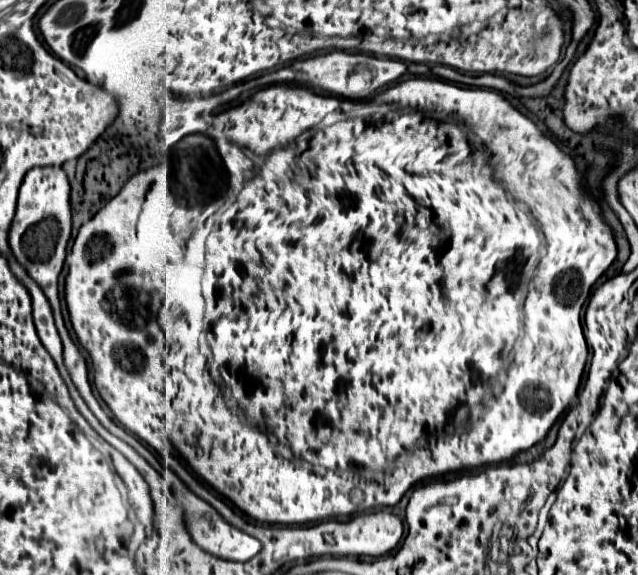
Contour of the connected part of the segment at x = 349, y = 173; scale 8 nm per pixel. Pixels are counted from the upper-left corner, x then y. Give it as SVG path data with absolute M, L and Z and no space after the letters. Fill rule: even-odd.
M417 77L417 78L411 78L411 79L409 79L409 80L406 80L406 81L404 81L404 82L400 82L400 83L398 83L398 84L396 84L396 85L394 85L394 86L392 86L392 87L390 87L390 88L388 88L388 89L387 89L387 90L385 90L385 91L383 91L383 92L381 92L381 93L378 93L378 94L377 94L377 95L375 95L375 96L374 96L374 97L373 97L373 98L372 98L372 100L370 100L370 99L369 99L369 100L368 100L368 99L364 99L364 100L358 100L358 101L351 101L351 100L342 100L342 99L340 99L340 98L337 98L337 97L333 97L333 96L322 96L322 95L321 95L321 94L317 94L317 93L316 93L316 92L315 92L315 91L314 91L314 90L312 90L312 88L310 88L310 87L308 87L308 86L305 86L305 85L300 85L300 84L273 84L273 85L270 85L270 86L268 86L268 87L266 87L266 88L263 88L263 90L259 90L259 91L257 91L257 92L255 92L255 94L253 94L253 96L251 96L251 98L249 98L249 100L245 100L245 102L243 102L243 104L241 104L241 106L237 106L237 108L229 108L229 110L223 110L223 112L219 112L219 114L215 114L215 116L209 116L209 120L205 120L205 134L209 134L209 136L229 136L229 140L233 140L233 144L237 144L237 146L241 146L241 148L245 148L245 152L247 152L247 154L249 154L249 156L253 156L253 158L255 158L255 160L259 160L259 164L257 164L257 166L254 166L254 167L255 167L255 176L253 176L253 178L251 178L251 180L247 180L247 182L245 182L245 184L243 184L243 188L241 188L241 192L239 192L239 194L237 194L237 198L235 198L235 202L231 202L231 204L230 204L230 206L229 206L229 207L226 207L226 200L223 200L223 198L221 198L221 200L217 200L217 202L219 202L219 208L217 208L217 211L216 211L216 212L215 212L215 214L213 214L213 216L211 216L211 218L209 218L209 206L199 206L199 208L195 208L195 210L193 210L193 212L191 212L191 218L187 218L187 220L185 220L185 242L187 242L187 243L185 243L185 244L187 244L187 245L186 245L186 250L185 250L185 252L183 252L183 253L185 253L185 254L184 254L184 257L183 257L183 259L182 259L182 260L181 260L181 262L180 262L180 263L178 263L178 262L176 262L176 263L173 263L173 264L172 264L172 267L174 267L174 268L191 268L191 269L192 269L192 268L193 268L193 269L194 269L194 268L199 268L199 272L201 272L201 268L203 268L203 279L202 279L202 281L201 281L201 284L202 284L202 288L203 288L203 292L207 292L207 296L213 296L213 303L206 303L206 308L201 308L201 310L187 310L187 308L185 308L185 306L183 306L183 314L159 314L159 320L161 320L161 324L167 324L167 344L153 344L153 336L149 336L149 334L147 334L147 332L145 332L145 330L147 330L147 328L149 328L149 326L157 326L157 312L159 312L159 310L155 310L155 308L161 308L161 300L163 300L163 280L161 280L161 270L157 270L157 268L155 268L155 264L153 264L153 262L151 262L151 258L147 258L147 254L143 254L143 252L141 252L141 248L139 248L139 242L137 242L137 238L135 238L135 226L137 226L137 218L139 218L139 212L141 212L141 206L143 206L143 202L145 202L145 194L147 194L147 192L149 192L149 188L151 188L151 184L153 184L153 176L151 176L151 174L149 174L149 172L139 172L139 174L135 174L135 176L133 176L133 178L131 178L131 180L129 180L129 182L127 182L127 184L125 184L125 186L123 186L123 188L121 188L121 192L119 192L119 194L117 194L117 196L115 196L115 198L113 198L113 200L111 200L111 202L107 202L107 204L105 204L105 206L103 206L103 208L101 208L101 210L99 210L99 212L97 212L97 214L95 214L95 216L93 216L93 218L91 218L91 220L87 220L87 222L85 222L85 224L83 224L83 226L81 226L81 228L79 228L79 234L77 234L77 238L75 238L75 242L73 242L73 248L71 248L71 252L69 252L69 256L67 256L67 268L69 268L69 270L67 270L67 276L65 276L65 302L67 302L67 310L69 310L69 320L71 320L71 324L73 324L73 330L75 330L75 334L77 334L77 340L79 340L79 344L81 344L81 346L83 346L83 348L85 348L85 350L87 350L87 352L89 352L89 356L91 356L91 364L93 364L93 368L95 368L95 386L97 386L97 390L99 390L99 394L101 394L101 398L103 398L103 400L105 400L105 404L107 404L107 406L109 406L109 408L111 408L111 412L113 412L113 416L115 416L115 418L116 418L116 420L121 420L121 425L122 425L122 426L123 426L123 427L125 427L125 428L127 428L127 429L128 429L128 430L129 430L129 431L130 431L130 433L132 433L132 434L133 434L133 428L131 428L131 424L133 424L133 420L131 420L131 368L129 368L129 348L125 348L125 336L129 336L129 344L137 344L137 348L141 348L141 352L145 352L145 380L163 380L163 348L165 348L165 346L167 346L167 348L165 348L165 356L167 356L167 374L169 374L169 376L167 376L167 384L165 384L165 386L167 386L167 404L171 404L171 410L169 410L169 412L167 412L167 438L169 438L169 440L171 440L171 442L173 442L173 446L175 446L175 448L177 448L177 450L179 450L179 454L181 454L181 456L183 456L183 458L185 458L185 460L187 460L187 464L189 464L189 466L191 466L191 468L193 468L193 470L195 470L195 474L196 474L196 475L197 475L197 476L199 476L199 477L200 477L200 478L201 478L201 479L202 479L202 480L205 480L205 481L204 481L204 482L205 482L205 483L206 483L206 484L207 484L207 485L208 485L208 486L210 486L210 487L213 487L213 489L214 489L214 490L217 490L217 492L219 492L219 494L221 494L221 496L225 496L225 498L227 498L227 500L231 500L231 502L233 502L233 504L235 504L235 506L237 506L237 508L239 508L239 510L241 510L241 512L245 512L245 514L247 514L247 516L249 516L249 518L253 518L253 520L257 520L257 522L265 522L265 524L307 524L307 522L321 522L321 520L329 520L329 518L337 518L337 516L351 516L351 514L361 514L361 512L369 512L369 510L377 510L377 508L383 508L383 506L395 506L395 504L397 504L397 502L399 502L399 500L401 500L401 498L403 498L403 494L405 494L405 492L407 492L407 490L409 490L409 488L411 488L411 486L415 486L415 484L417 484L417 482L421 482L421 480L427 480L427 478L437 478L437 476L443 476L443 474L447 474L447 472L457 472L457 470L473 470L473 468L479 468L479 466L485 466L485 464L499 464L499 462L505 462L505 460L511 460L511 458L513 458L513 456L517 456L517 454L519 454L519 452L525 452L525 450L529 450L529 448L531 448L531 446L535 446L535 444L537 444L537 442L541 442L541 440L543 440L543 438L545 438L545 436L547 436L547 432L549 432L549 430L551 430L551 426L553 426L553 424L555 424L555 422L557 422L557 418L559 418L559 416L561 416L561 414L563 414L563 412L565 412L565 410L567 410L567 408L569 408L569 404L571 404L571 402L573 402L573 398L575 398L575 396L577 396L577 390L579 390L579 382L581 382L581 374L583 374L583 370L585 370L585 364L587 364L587 356L589 356L589 348L587 348L587 342L585 342L585 338L583 338L583 328L581 328L581 306L583 306L583 304L585 304L585 300L587 300L587 298L589 298L589 292L591 292L591 286L593 286L593 284L595 284L595 282L597 282L597 278L599 278L599 276L601 276L601 274L603 274L603 272L605 272L605 270L607 270L607 268L609 268L609 266L611 266L611 262L613 262L613 260L615 260L615 258L617 258L617 244L615 244L615 238L613 238L613 232L611 232L611 228L609 228L609 224L607 224L607 222L605 222L605 218L603 218L603 212L601 212L601 204L599 204L599 200L597 200L597 198L595 198L595 196L591 196L591 194L589 194L589 192L585 192L585 188L583 188L583 184L581 184L581 182L583 182L583 178L581 178L581 174L579 174L579 170L577 170L577 166L575 166L575 162L573 162L573 158L571 158L571 156L567 156L567 154L565 154L565 152L561 152L561 150L559 150L559 148L557 148L557 144L555 144L555 142L553 142L553 140L551 140L551 138L549 138L549 136L545 136L545 134L543 134L543 132L541 132L541 130L539 130L539 128L537 128L537 126L535 126L535 124L533 124L533 121L532 121L532 120L531 120L531 119L529 119L529 118L528 118L528 117L527 117L527 116L525 116L525 115L524 115L524 114L522 114L522 113L521 113L521 112L520 112L520 111L519 111L519 110L517 110L517 108L515 108L515 107L514 107L514 106L511 106L511 104L509 104L509 101L508 101L508 100L507 100L507 99L505 99L505 98L504 98L504 97L503 97L503 96L502 96L502 95L501 95L501 94L500 94L500 93L498 93L498 92L497 92L497 91L494 91L494 90L489 90L489 89L486 89L486 88L477 88L477 87L476 87L476 88L460 88L460 87L457 87L457 86L454 86L454 84L453 84L453 83L451 83L451 82L448 82L448 81L445 81L445 80L440 80L440 79L430 79L430 78L423 78L423 77ZM472 134L475 134L475 137L477 137L477 138L481 138L481 140L483 140L483 142L485 142L485 144L487 144L487 146L489 146L489 148L485 148L485 144L481 144L481 146L479 146L479 141L477 141L477 140L474 140L474 137L469 137L469 136L471 136L471 135L472 135ZM289 142L296 142L296 143L297 143L297 145L298 145L298 144L299 144L299 145L300 145L300 147L301 147L301 148L302 148L302 151L304 151L304 152L303 152L303 153L302 153L302 154L301 154L301 155L300 155L300 157L299 157L299 160L300 160L300 166L301 166L301 168L302 168L302 169L303 169L303 170L305 170L305 168L307 168L307 171L306 171L306 172L305 172L305 193L304 193L304 194L302 194L302 190L301 190L301 191L300 191L300 192L299 192L299 191L297 191L297 188L293 188L293 172L289 172L289 168L293 168L293 164L297 164L297 160L289 160L289 164L285 164L285 168L281 168L281 164L283 164L283 160L285 160L285 150L283 150L283 148L285 148L285 146L286 146L286 145L288 145L288 144L289 144ZM515 288L529 288L529 294L527 294L527 296L529 296L529 300L569 300L569 304L541 304L541 308L537 308L537 316L525 316L525 324L533 324L533 328L523 328L523 304L524 304L524 301L525 301L525 299L524 299L524 297L522 297L522 298L521 298L521 297L520 297L520 296L519 296L519 295L518 295L518 294L517 294L517 292L518 292L518 290L519 290L519 289L515 289ZM183 320L185 320L185 326L187 326L187 324L189 324L189 320L197 320L197 322L199 322L199 320L204 320L204 321L205 321L205 323L206 323L206 324L207 324L207 325L209 325L209 326L210 326L210 328L209 328L209 330L207 330L207 344L209 344L209 348L210 348L210 352L211 352L211 354L212 354L212 366L213 366L213 367L214 367L214 366L216 366L216 367L218 367L218 371L219 371L219 376L220 376L220 377L218 377L218 378L219 378L219 380L220 380L220 391L221 391L221 394L222 394L222 397L223 397L223 400L224 400L224 401L225 401L225 402L223 402L223 400L221 400L221 394L219 394L219 388L217 388L217 384L215 384L215 382L213 382L213 378L211 378L211 376L209 376L209 370L207 370L207 366L205 366L205 364L203 364L203 360L201 360L201 356L199 356L199 354L195 354L195 352L187 352L187 350L183 350L183 356L187 356L187 358L183 358L183 362L177 362L177 364L175 364L175 362L171 362L171 330L183 330ZM341 390L343 390L343 414L341 414L341 410L339 410L339 392L341 392ZM457 414L463 414L463 428L461 428L461 424L457 424ZM267 434L273 434L273 436L275 436L275 438L277 438L277 440L279 440L279 442L283 442L283 444L285 444L285 446L287 446L287 448L291 448L291 452L293 452L293 456L295 456L295 458L299 458L299 460L303 460L303 462L309 462L309 464L311 464L311 468L313 468L313 470L311 470L311 469L308 469L308 470L305 470L305 468L303 468L303 466L297 466L297 464L291 464L291 468L289 468L289 460L285 460L285 458L283 458L283 456L279 456L279 452L277 452L277 450L275 450L275 448L273 448L273 446L271 446L271 444L269 444L269 436L267 436ZM325 436L337 436L337 444L333 444L333 442L329 442L329 440L327 440L327 438L325 438ZM357 464L361 464L361 468L373 468L373 478L365 478L365 476L363 476L363 478L359 478L359 476L357 476L357 474L359 474L359 470L357 470ZM385 478L393 478L393 480L389 480L389 484L381 484L381 480L385 480Z

